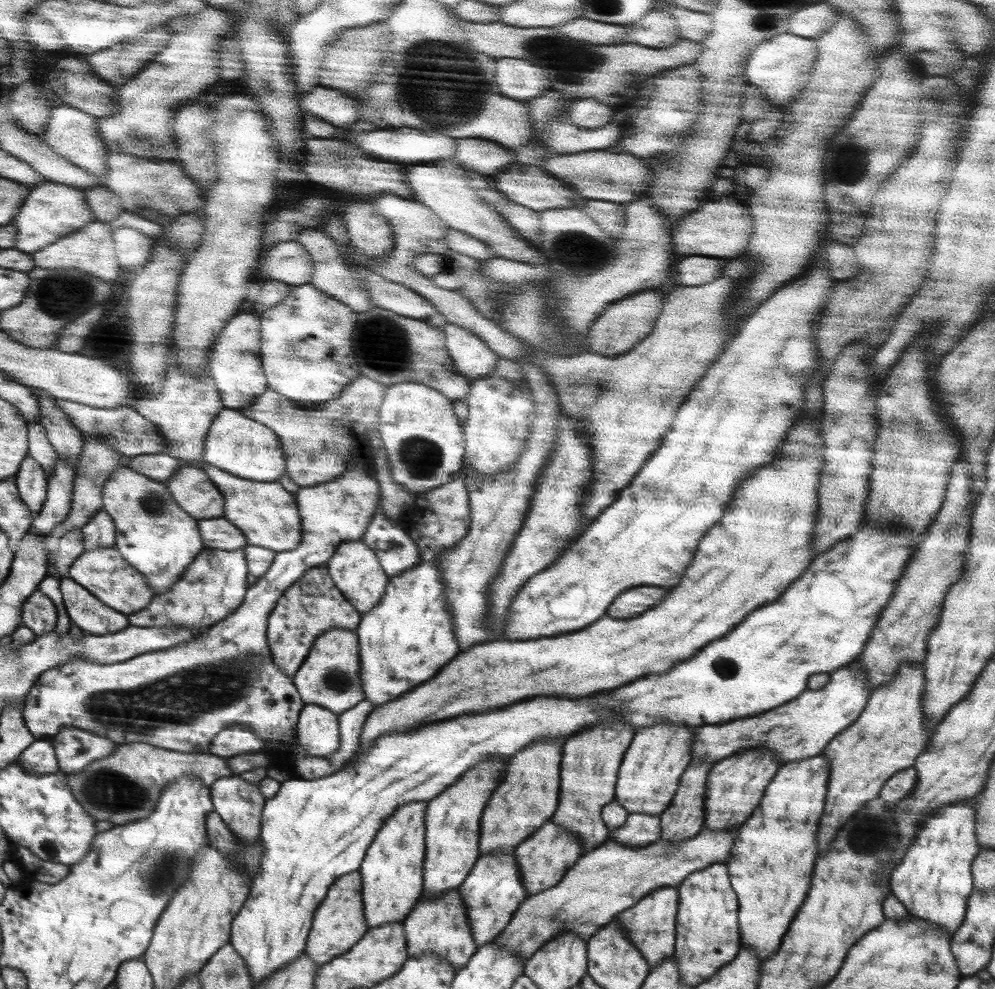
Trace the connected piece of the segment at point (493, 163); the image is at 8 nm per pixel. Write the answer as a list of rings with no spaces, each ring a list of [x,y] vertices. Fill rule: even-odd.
[[[462,138],[455,143],[453,158],[466,172],[494,176],[512,163],[518,162],[515,152],[485,139]]]

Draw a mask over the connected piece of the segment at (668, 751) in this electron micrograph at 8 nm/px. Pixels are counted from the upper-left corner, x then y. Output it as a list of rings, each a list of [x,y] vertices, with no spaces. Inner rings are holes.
[[[658,722],[650,728],[640,730],[640,734],[636,734],[636,740],[633,740],[627,749],[626,757],[620,767],[615,801],[619,802],[620,806],[626,807],[630,814],[660,816],[674,800],[680,777],[693,760],[692,742],[694,742],[694,728],[690,726]]]

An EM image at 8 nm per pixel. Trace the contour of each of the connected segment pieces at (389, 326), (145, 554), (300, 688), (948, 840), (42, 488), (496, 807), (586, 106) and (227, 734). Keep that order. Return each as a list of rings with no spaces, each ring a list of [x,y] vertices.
[[[376,306],[359,313],[359,324],[351,341],[356,358],[360,358],[360,372],[387,387],[418,378],[418,382],[435,387],[452,400],[465,399],[471,388],[471,381],[456,370],[447,349],[446,332],[440,327]]]
[[[128,463],[120,466],[112,474],[111,480],[108,480],[107,486],[104,486],[104,504],[106,511],[115,518],[119,530],[116,547],[140,572],[146,574],[150,586],[156,590],[157,595],[172,592],[172,588],[184,578],[199,554],[206,549],[200,519],[180,506],[180,502],[174,498],[167,483],[150,478],[146,474],[140,474],[137,470],[130,468]]]
[[[332,629],[312,646],[312,658],[304,662],[304,670],[292,678],[296,691],[305,704],[316,704],[338,715],[354,708],[365,698],[360,677],[359,639],[355,631]]]
[[[966,800],[932,811],[916,829],[916,840],[908,845],[900,864],[891,873],[891,895],[904,904],[908,913],[946,929],[950,936],[966,920],[967,902],[974,892],[972,862],[979,856],[976,838],[976,810]]]
[[[28,456],[16,478],[24,502],[38,514],[48,501],[50,478],[47,470],[36,458]]]
[[[540,739],[514,754],[508,762],[507,776],[488,800],[480,826],[480,854],[492,853],[496,849],[515,851],[522,841],[532,836],[546,821],[553,817],[559,806],[562,792],[560,766],[563,763],[563,748],[566,740]]]
[[[577,99],[572,103],[570,118],[573,123],[584,128],[600,128],[612,122],[614,111],[596,99]]]
[[[235,726],[223,730],[215,738],[211,753],[230,758],[245,753],[262,752],[264,739],[256,735],[250,727]]]

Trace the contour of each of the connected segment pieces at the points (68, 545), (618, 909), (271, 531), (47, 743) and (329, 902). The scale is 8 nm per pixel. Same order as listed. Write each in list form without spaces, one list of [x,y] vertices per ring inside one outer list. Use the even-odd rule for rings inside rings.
[[[83,529],[66,533],[60,540],[56,562],[49,567],[49,574],[60,578],[70,577],[74,563],[87,551]]]
[[[738,827],[730,831],[702,828],[696,836],[684,841],[660,838],[642,847],[629,847],[608,839],[592,851],[583,853],[558,885],[524,901],[510,924],[495,940],[500,947],[508,947],[518,957],[522,957],[524,962],[552,937],[564,931],[574,931],[588,942],[600,928],[642,901],[647,894],[663,887],[678,887],[692,873],[715,863],[726,863],[731,856],[738,830]]]
[[[206,462],[203,467],[212,480],[219,486],[226,498],[226,514],[240,527],[247,536],[248,545],[263,546],[277,553],[292,550],[298,547],[303,540],[303,524],[300,522],[299,506],[295,495],[288,491],[278,481],[253,481],[240,478],[240,475],[232,474]]]
[[[38,738],[18,760],[28,771],[40,774],[56,774],[60,772],[60,760],[56,744],[48,738]]]
[[[358,870],[354,873],[342,875],[327,889],[326,898],[314,912],[310,928],[311,934],[305,946],[306,955],[312,957],[318,963],[318,966],[324,966],[334,957],[350,950],[368,932],[369,928],[367,927],[366,917],[364,917],[362,900],[362,875]]]

